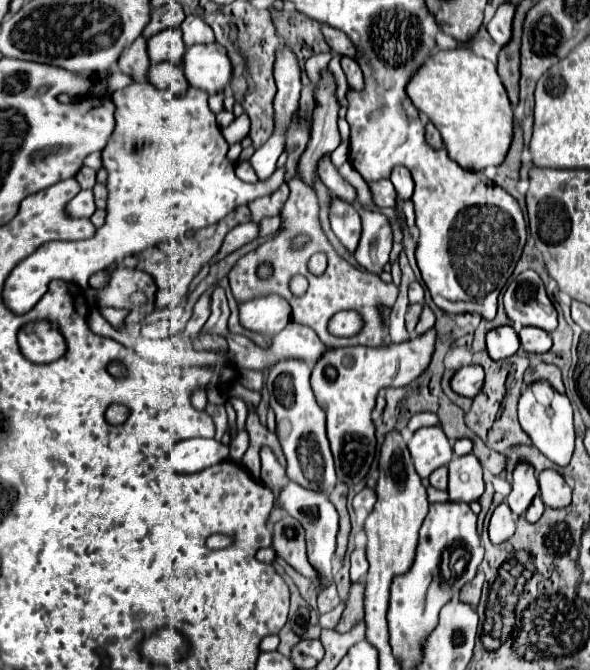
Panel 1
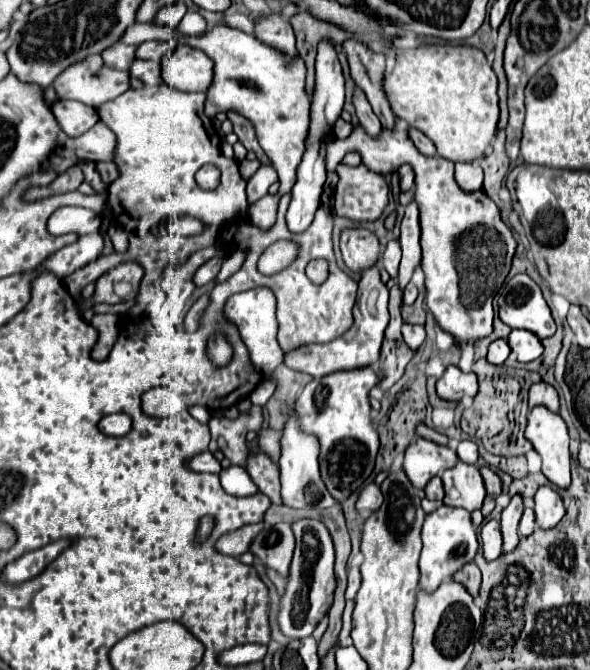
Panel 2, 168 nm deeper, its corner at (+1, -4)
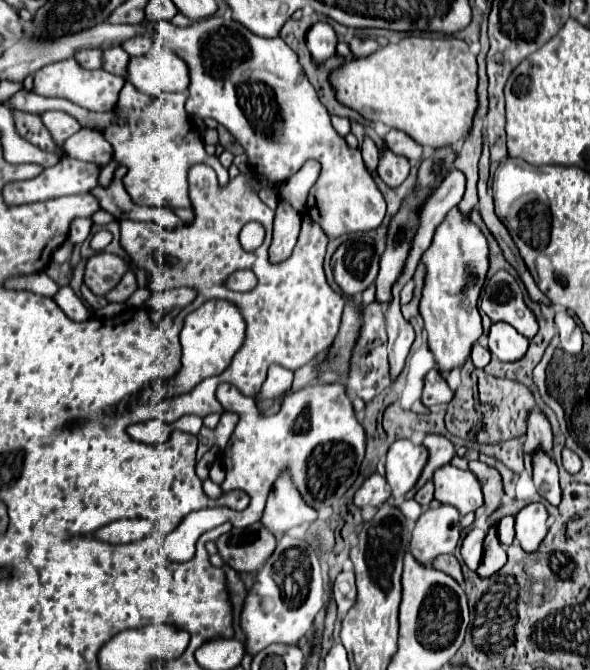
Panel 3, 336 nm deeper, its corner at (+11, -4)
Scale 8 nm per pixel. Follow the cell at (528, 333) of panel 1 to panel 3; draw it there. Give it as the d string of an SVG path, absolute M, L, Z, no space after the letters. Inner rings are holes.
M494 323L490 327L488 349L500 361L506 361L506 363L520 361L520 357L524 357L524 353L528 351L528 345L530 345L530 339L516 333L516 329L512 329L510 325Z

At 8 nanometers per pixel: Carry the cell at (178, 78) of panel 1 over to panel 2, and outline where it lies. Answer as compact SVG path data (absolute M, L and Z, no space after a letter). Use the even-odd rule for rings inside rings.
M134 59L130 65L130 75L140 79L144 85L160 85L162 83L160 63L154 63L154 61Z

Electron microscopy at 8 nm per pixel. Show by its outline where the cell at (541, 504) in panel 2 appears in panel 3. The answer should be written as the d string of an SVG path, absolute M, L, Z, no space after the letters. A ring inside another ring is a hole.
M530 503L516 515L516 539L524 551L536 551L548 533L548 511L542 503Z

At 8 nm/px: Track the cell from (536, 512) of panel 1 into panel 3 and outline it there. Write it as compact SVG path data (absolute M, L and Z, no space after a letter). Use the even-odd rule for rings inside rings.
M512 515L500 519L498 537L500 537L500 543L502 543L504 547L508 547L508 545L514 541L514 517L512 517Z

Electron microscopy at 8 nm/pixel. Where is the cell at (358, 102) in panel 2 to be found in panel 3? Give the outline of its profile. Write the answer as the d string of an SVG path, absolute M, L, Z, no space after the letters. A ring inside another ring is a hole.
M364 137L360 149L362 149L362 159L364 159L368 171L376 169L376 167L378 167L378 161L380 161L380 155L378 155L378 147L376 147L376 143L374 143L370 137Z

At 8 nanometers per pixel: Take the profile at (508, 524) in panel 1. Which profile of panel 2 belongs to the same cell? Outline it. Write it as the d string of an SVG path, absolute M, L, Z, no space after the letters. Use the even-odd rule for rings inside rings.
M492 519L488 521L482 531L480 531L480 541L482 541L482 553L486 561L494 561L496 557L500 557L500 549L502 549L502 533L498 533L498 521Z

